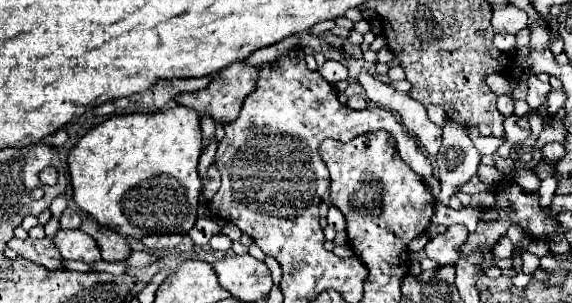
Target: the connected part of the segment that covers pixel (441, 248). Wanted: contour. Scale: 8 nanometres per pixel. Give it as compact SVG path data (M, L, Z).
M455 224L455 226L449 226L447 232L433 236L425 244L425 252L441 266L455 264L459 260L459 250L465 240L467 240L467 228L463 224Z

